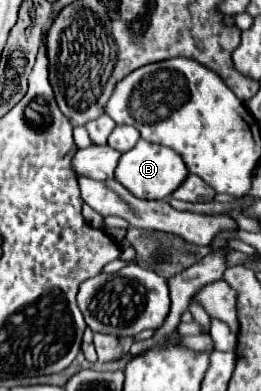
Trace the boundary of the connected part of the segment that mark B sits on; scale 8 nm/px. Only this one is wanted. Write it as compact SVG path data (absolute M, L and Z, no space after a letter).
M141 139L131 151L123 153L119 159L119 165L115 169L115 179L119 183L123 183L129 191L133 191L135 197L143 197L143 199L165 199L169 197L189 175L183 159L179 153L175 153L169 147L163 145L155 145L155 143L147 143L145 139Z

